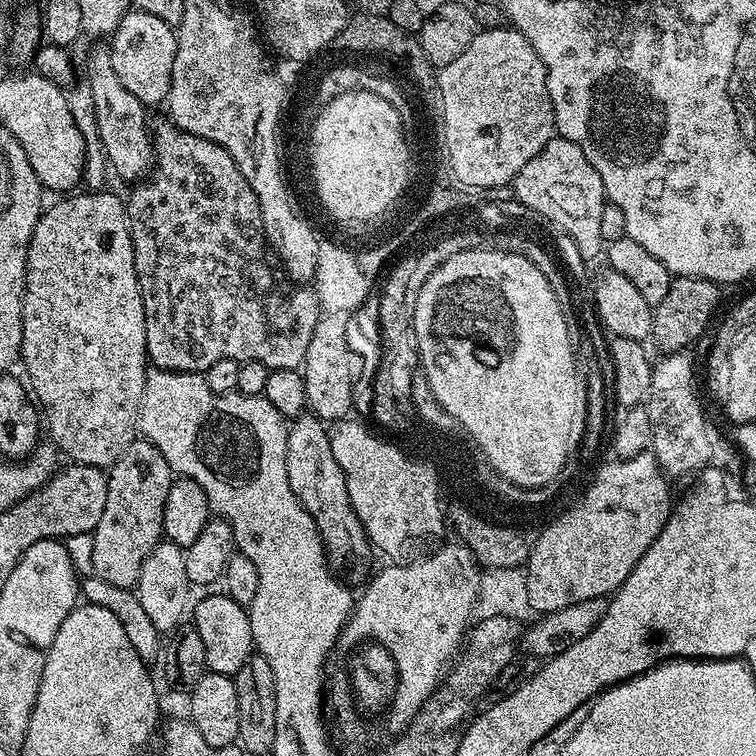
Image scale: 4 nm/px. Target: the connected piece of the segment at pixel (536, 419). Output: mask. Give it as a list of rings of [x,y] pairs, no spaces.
[[[481,246],[462,250],[462,254],[454,254],[454,258],[446,258],[446,262],[442,262],[442,266],[438,266],[438,270],[434,270],[430,278],[426,278],[414,311],[413,328],[417,332],[420,348],[418,364],[434,392],[434,397],[453,416],[455,423],[460,428],[464,427],[476,439],[477,446],[484,451],[483,459],[497,473],[499,479],[504,482],[509,480],[510,485],[516,488],[521,484],[540,484],[540,481],[552,477],[560,464],[564,463],[564,458],[572,450],[573,444],[576,444],[583,424],[584,389],[577,384],[576,376],[573,375],[572,355],[568,350],[564,322],[560,319],[555,297],[554,290],[550,290],[550,283],[546,280],[546,274],[542,274],[542,270],[534,266],[534,262],[517,252],[505,252],[495,246]]]

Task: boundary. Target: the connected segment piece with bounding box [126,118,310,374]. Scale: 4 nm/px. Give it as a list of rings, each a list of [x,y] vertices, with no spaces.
[[[163,119],[157,124],[155,121],[150,128],[154,167],[133,187],[137,188],[129,196],[126,196],[128,225],[132,231],[132,245],[134,246],[134,266],[138,274],[138,286],[142,294],[142,306],[146,318],[146,350],[151,367],[166,372],[204,374],[216,362],[221,362],[223,359],[234,359],[239,362],[245,360],[262,362],[269,370],[273,368],[299,369],[306,358],[306,350],[310,347],[310,344],[306,344],[306,340],[298,340],[294,336],[288,336],[288,340],[286,340],[282,336],[262,334],[262,312],[260,312],[260,304],[254,302],[254,290],[252,290],[248,276],[250,276],[252,266],[258,264],[258,260],[266,255],[266,241],[262,226],[262,210],[254,190],[250,190],[250,182],[246,182],[242,170],[238,170],[234,158],[227,154],[225,148],[206,138],[198,138],[198,134],[190,134],[186,130],[182,130],[178,125],[172,123],[171,119]]]

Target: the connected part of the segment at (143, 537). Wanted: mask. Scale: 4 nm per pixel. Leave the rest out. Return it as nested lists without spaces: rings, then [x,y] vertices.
[[[137,438],[107,473],[108,489],[102,518],[94,538],[94,570],[99,579],[129,590],[139,582],[139,571],[164,536],[162,510],[174,479],[172,467],[149,440]]]

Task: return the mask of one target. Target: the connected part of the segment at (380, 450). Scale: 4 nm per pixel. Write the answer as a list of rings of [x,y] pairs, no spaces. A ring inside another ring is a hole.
[[[345,418],[342,420],[335,421],[331,425],[330,431],[328,433],[328,438],[330,440],[330,450],[334,450],[334,459],[338,462],[338,466],[342,466],[344,471],[344,477],[346,478],[346,490],[350,490],[350,502],[352,503],[353,510],[358,514],[358,518],[362,522],[364,527],[364,532],[368,535],[371,547],[373,549],[381,548],[386,555],[389,556],[389,561],[392,562],[408,562],[413,558],[419,557],[420,552],[428,543],[431,542],[435,536],[440,536],[446,532],[446,511],[445,505],[442,503],[442,480],[438,475],[437,469],[433,467],[432,464],[425,462],[423,459],[415,460],[412,456],[407,456],[400,448],[395,448],[388,440],[383,440],[380,436],[375,436],[370,429],[364,424],[359,424],[358,421],[352,420],[353,418]]]

